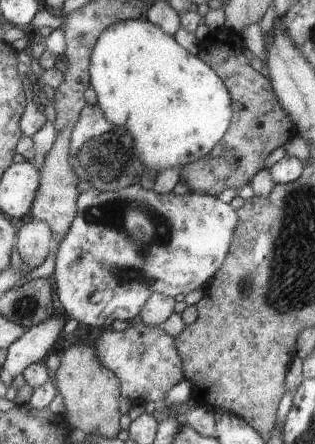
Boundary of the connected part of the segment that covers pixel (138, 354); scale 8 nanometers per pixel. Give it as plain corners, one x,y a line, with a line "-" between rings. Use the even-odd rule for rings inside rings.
134,319
122,331
106,330
94,340
101,363
121,380
122,394
130,394
132,404
154,402
160,406
165,394
184,378
184,364
176,340
159,325
150,327

